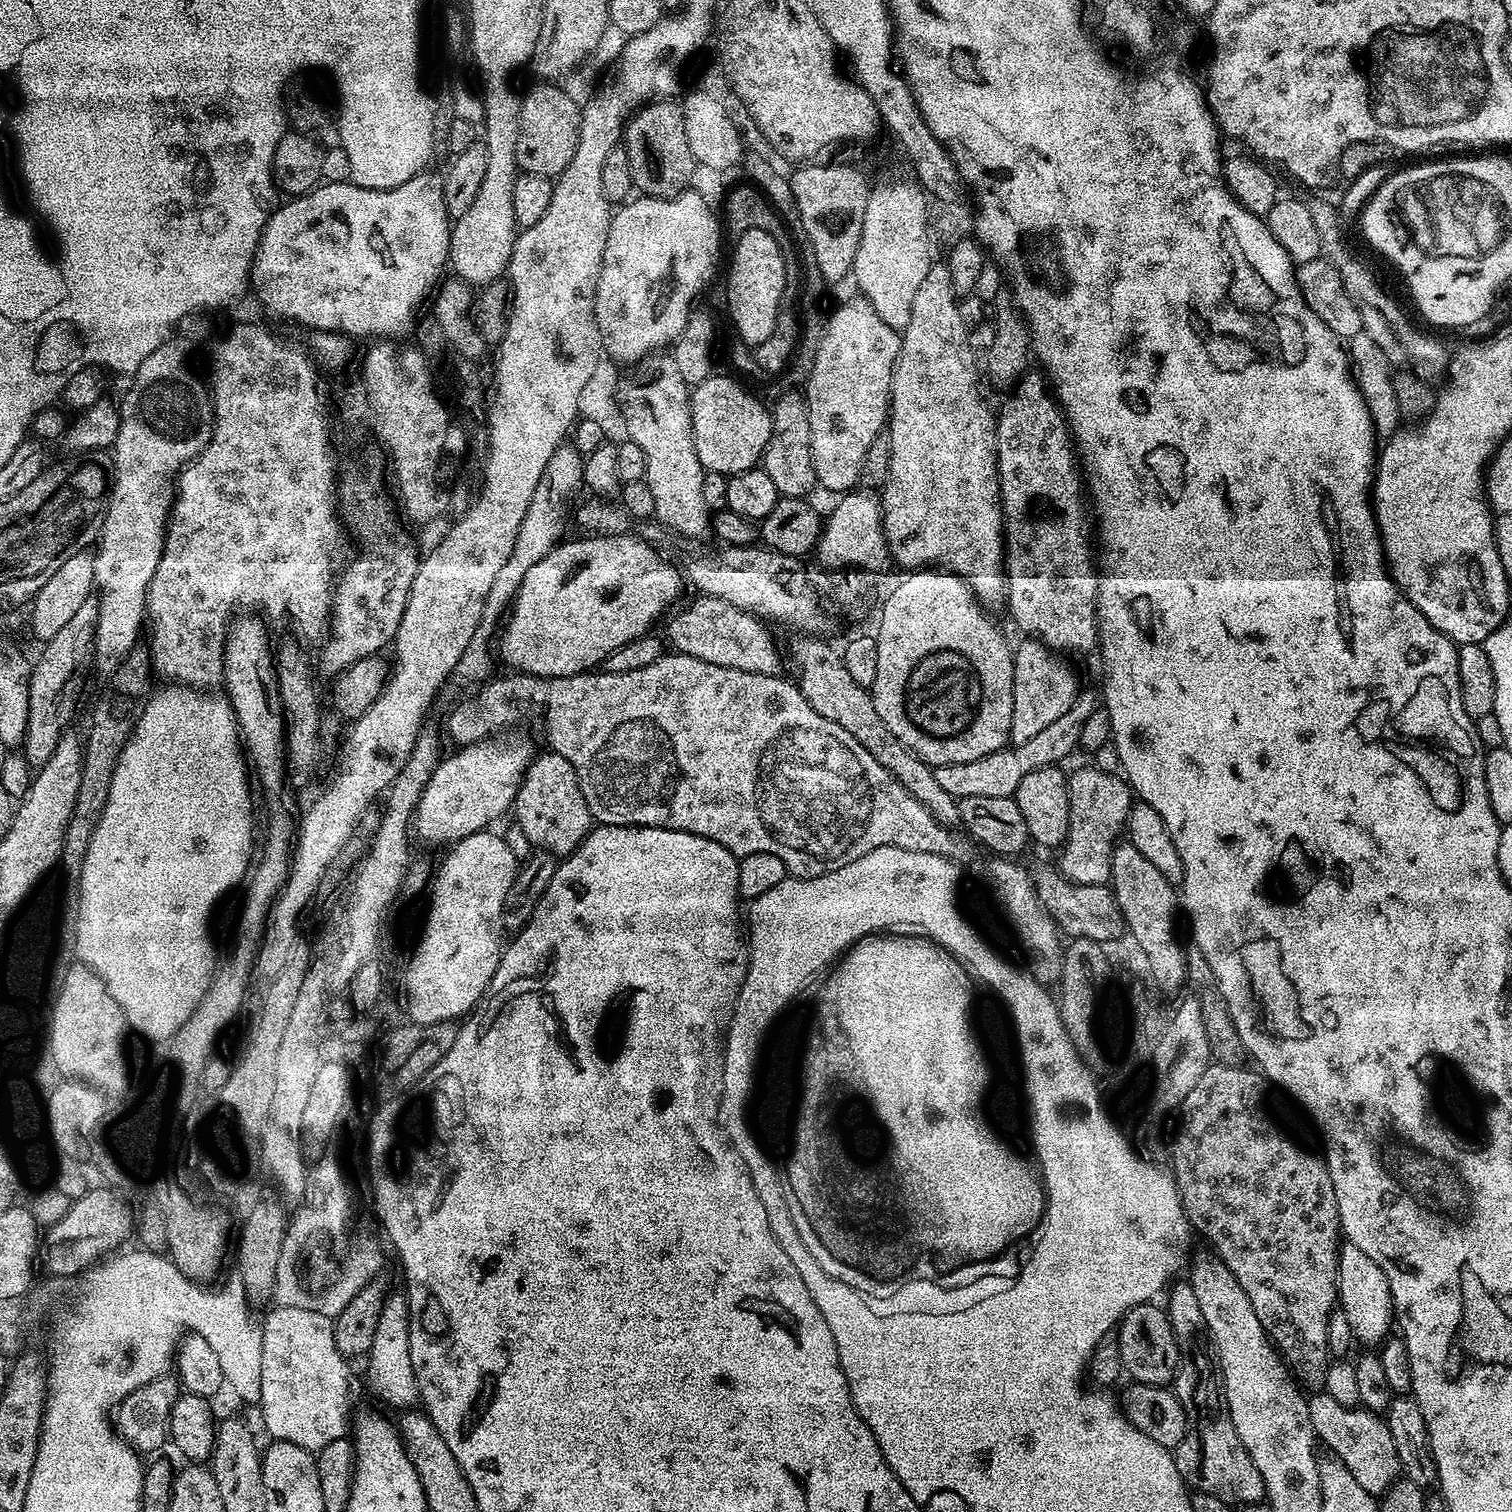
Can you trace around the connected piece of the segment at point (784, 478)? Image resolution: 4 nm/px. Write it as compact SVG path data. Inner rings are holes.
M786 392L772 408L772 432L767 450L762 457L762 466L770 474L783 496L805 497L816 486L816 471L810 450L809 408L803 395Z

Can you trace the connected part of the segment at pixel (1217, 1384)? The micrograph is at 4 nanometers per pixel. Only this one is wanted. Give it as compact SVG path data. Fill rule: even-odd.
M1191 1283L1175 1284L1171 1285L1172 1293L1166 1303L1169 1322L1180 1347L1180 1365L1175 1376L1174 1391L1185 1409L1190 1410L1195 1404L1204 1408L1202 1416L1191 1417L1190 1435L1185 1443L1174 1450L1176 1465L1185 1481L1197 1480L1200 1483L1197 1484L1199 1491L1214 1494L1214 1498L1222 1498L1227 1504L1261 1503L1265 1499L1262 1474L1258 1474L1258 1466L1254 1466L1250 1454L1246 1454L1246 1446L1242 1446L1242 1438L1238 1438L1238 1430L1234 1430L1230 1414L1223 1407L1215 1408L1215 1404L1225 1403L1224 1382L1208 1329L1204 1327L1198 1294L1194 1294Z

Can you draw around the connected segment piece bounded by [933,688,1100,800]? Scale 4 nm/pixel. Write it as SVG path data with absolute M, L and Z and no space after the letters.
M1081 689L1074 704L1063 714L1043 729L1037 736L1026 743L1005 748L1002 751L995 751L985 758L975 759L974 762L950 763L937 765L933 772L936 781L957 800L972 796L989 796L989 798L1011 798L1015 795L1018 783L1026 778L1026 774L1031 770L1047 768L1063 763L1079 747L1080 733L1088 717L1100 706L1100 694L1096 689Z

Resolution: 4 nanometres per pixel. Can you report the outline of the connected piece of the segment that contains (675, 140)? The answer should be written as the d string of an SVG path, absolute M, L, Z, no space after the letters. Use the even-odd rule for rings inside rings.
M665 98L649 102L625 123L622 147L628 152L632 186L637 193L667 198L685 191L692 180L692 171L698 168L690 154L690 142L686 142L684 114L679 103Z

